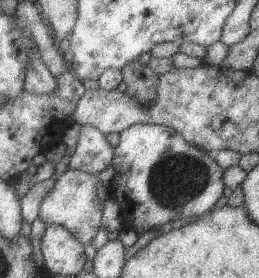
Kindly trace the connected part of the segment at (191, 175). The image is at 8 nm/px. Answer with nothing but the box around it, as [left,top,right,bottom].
[110,123,226,236]

